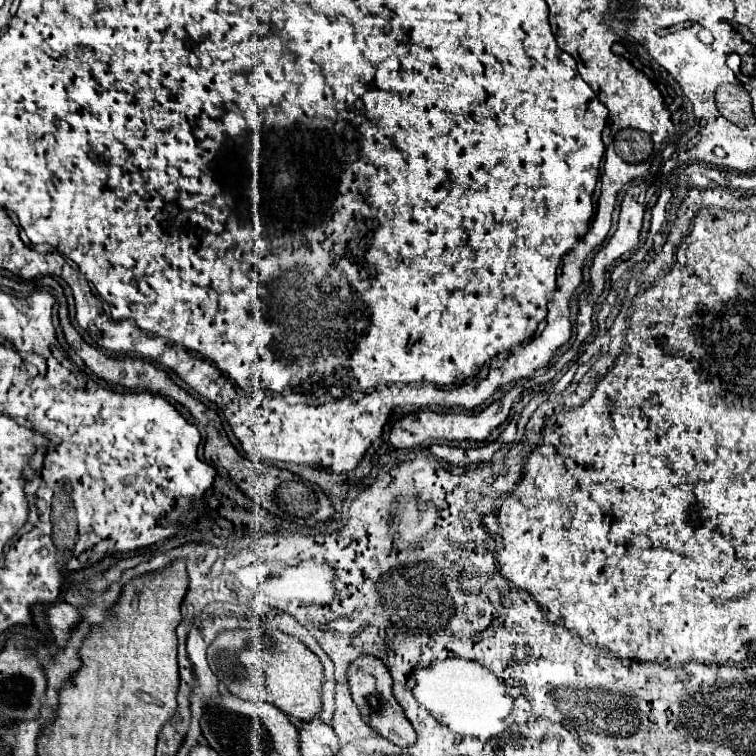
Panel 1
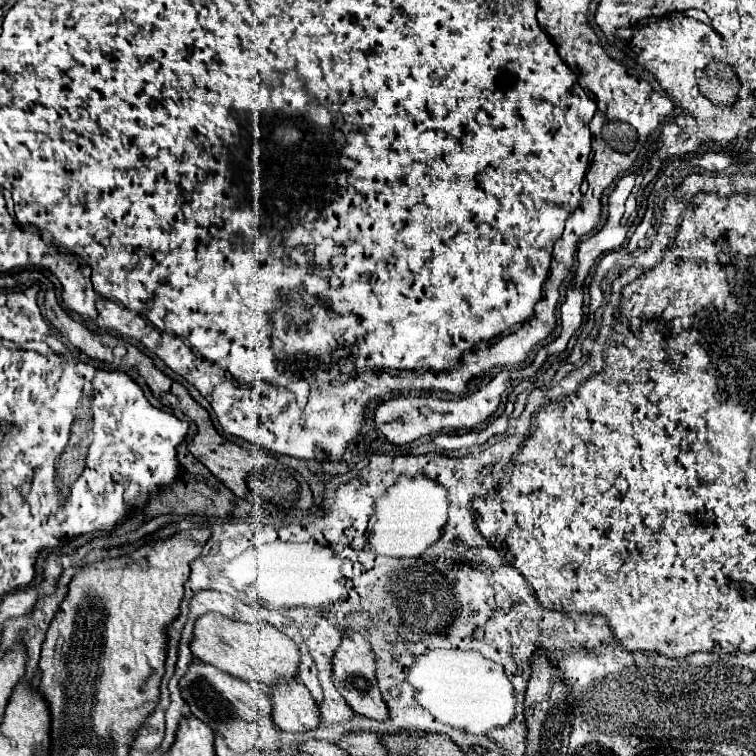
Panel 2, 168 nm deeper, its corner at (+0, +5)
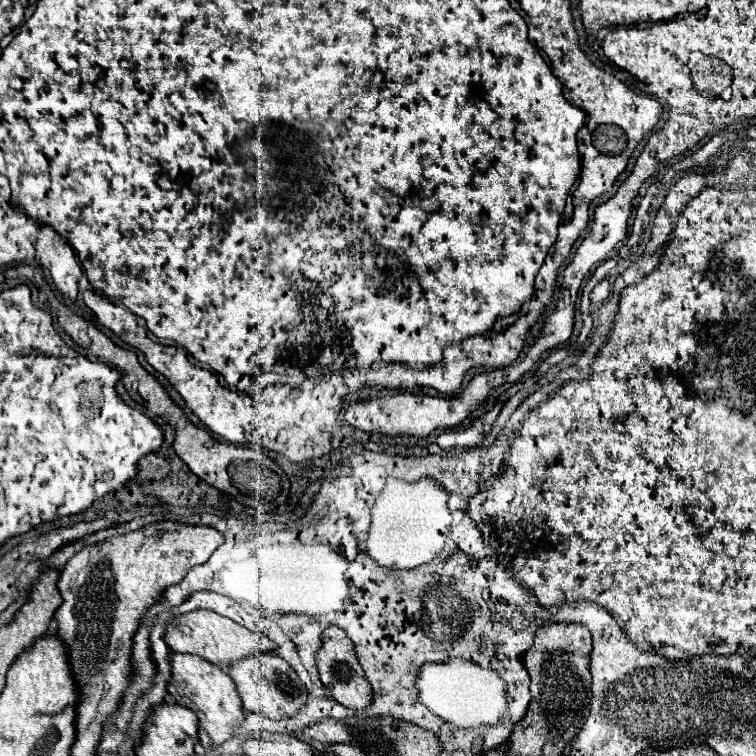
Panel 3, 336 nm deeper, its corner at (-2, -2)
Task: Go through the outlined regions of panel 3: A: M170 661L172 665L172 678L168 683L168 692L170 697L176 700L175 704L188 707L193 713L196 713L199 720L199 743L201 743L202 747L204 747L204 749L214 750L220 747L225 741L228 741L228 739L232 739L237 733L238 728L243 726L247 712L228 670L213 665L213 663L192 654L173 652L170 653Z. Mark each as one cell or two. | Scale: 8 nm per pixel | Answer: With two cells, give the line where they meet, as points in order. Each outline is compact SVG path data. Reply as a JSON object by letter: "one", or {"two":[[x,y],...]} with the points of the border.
{"A":"one"}

